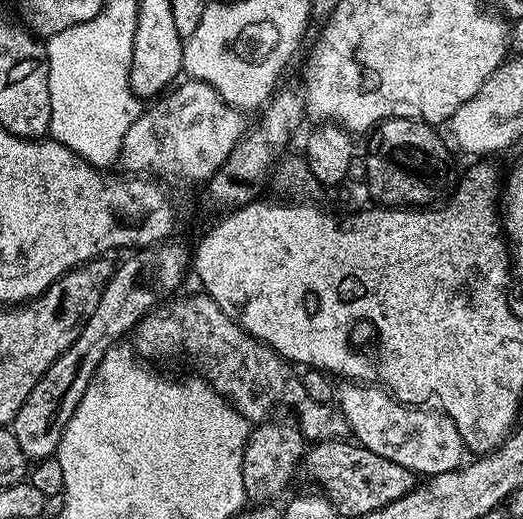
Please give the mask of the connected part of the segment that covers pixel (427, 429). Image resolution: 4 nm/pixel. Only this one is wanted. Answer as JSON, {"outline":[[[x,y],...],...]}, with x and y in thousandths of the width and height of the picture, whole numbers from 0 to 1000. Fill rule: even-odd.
{"outline":[[[660,736],[648,748],[648,790],[667,815],[673,846],[690,861],[763,890],[780,909],[805,921],[818,921],[880,902],[893,865],[881,854],[881,838],[870,813],[841,792],[813,796],[805,782],[776,782],[759,771],[734,746],[696,748],[690,736]]]}

